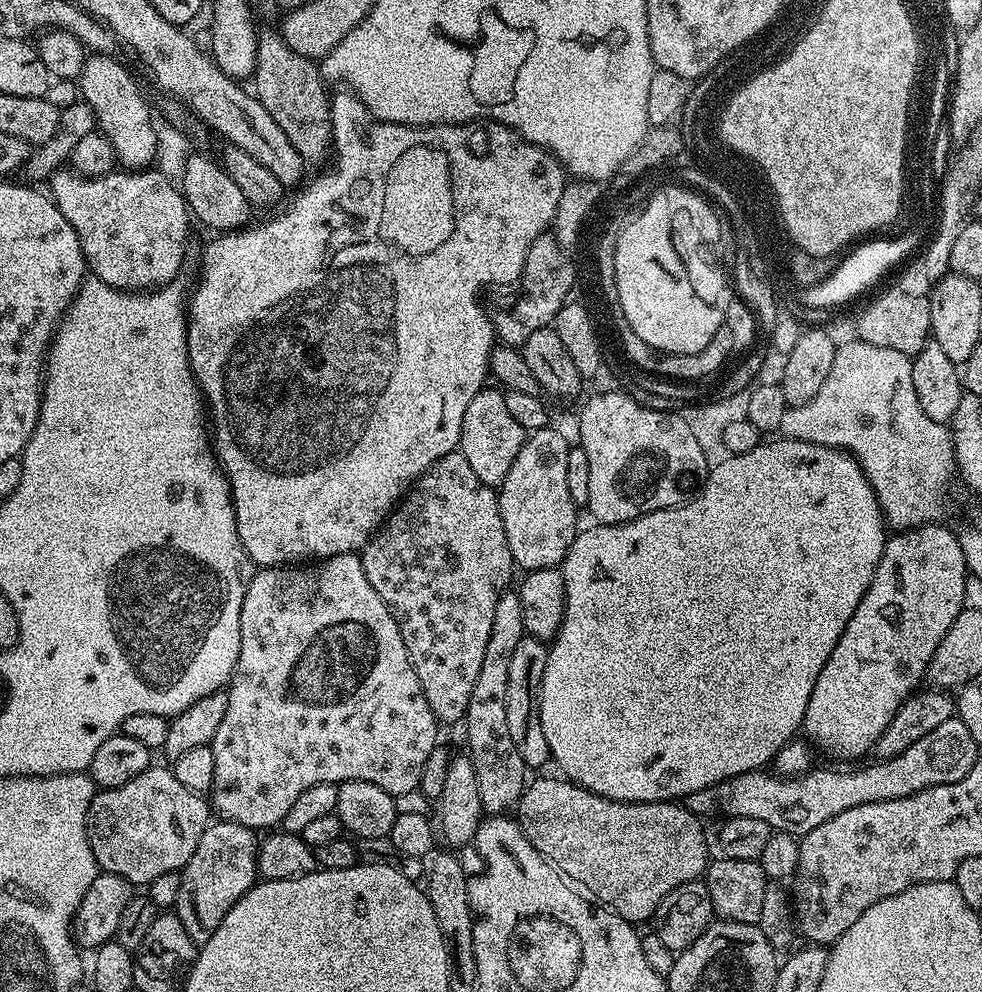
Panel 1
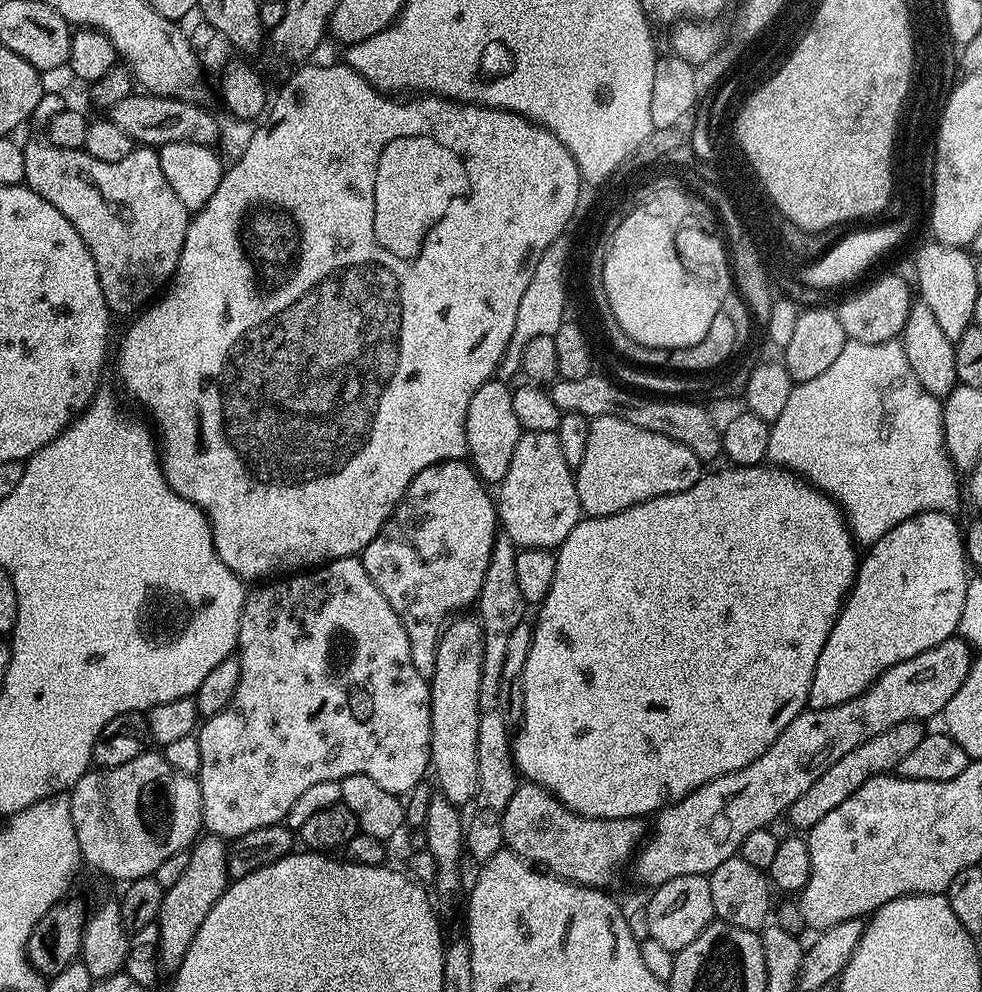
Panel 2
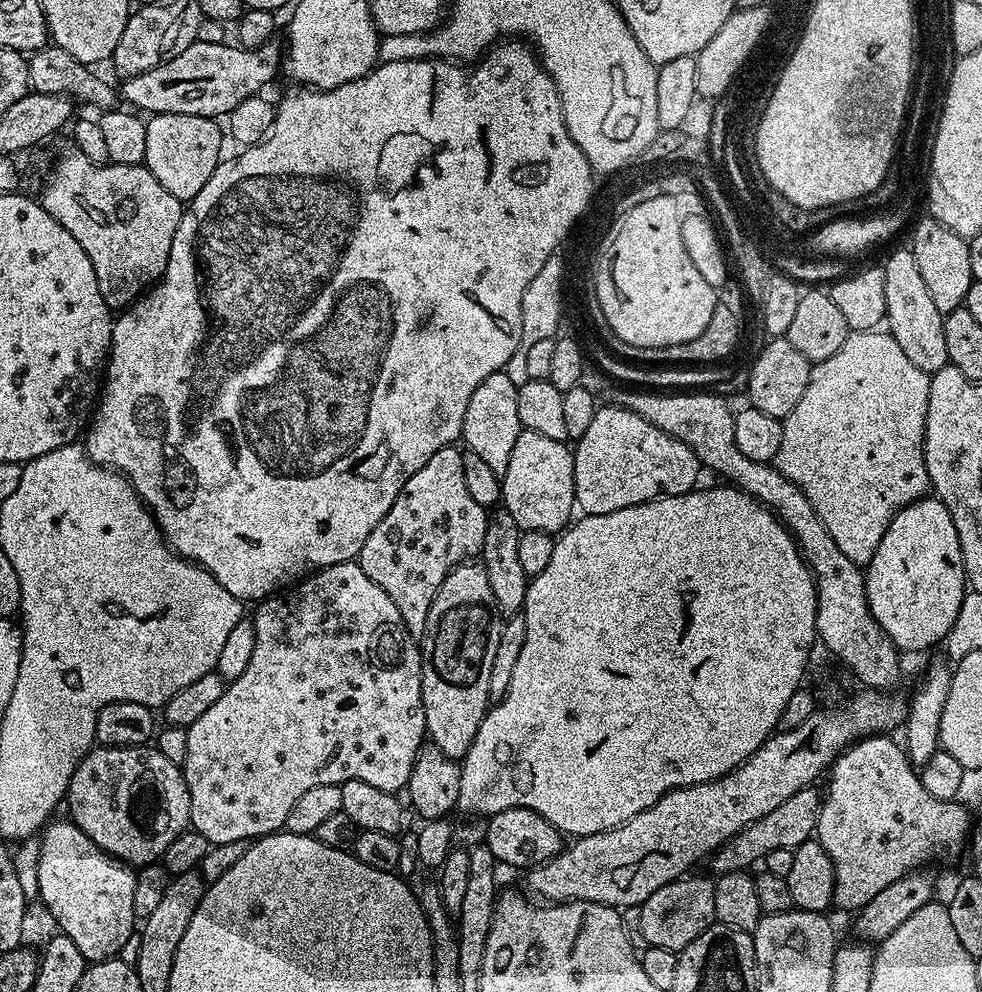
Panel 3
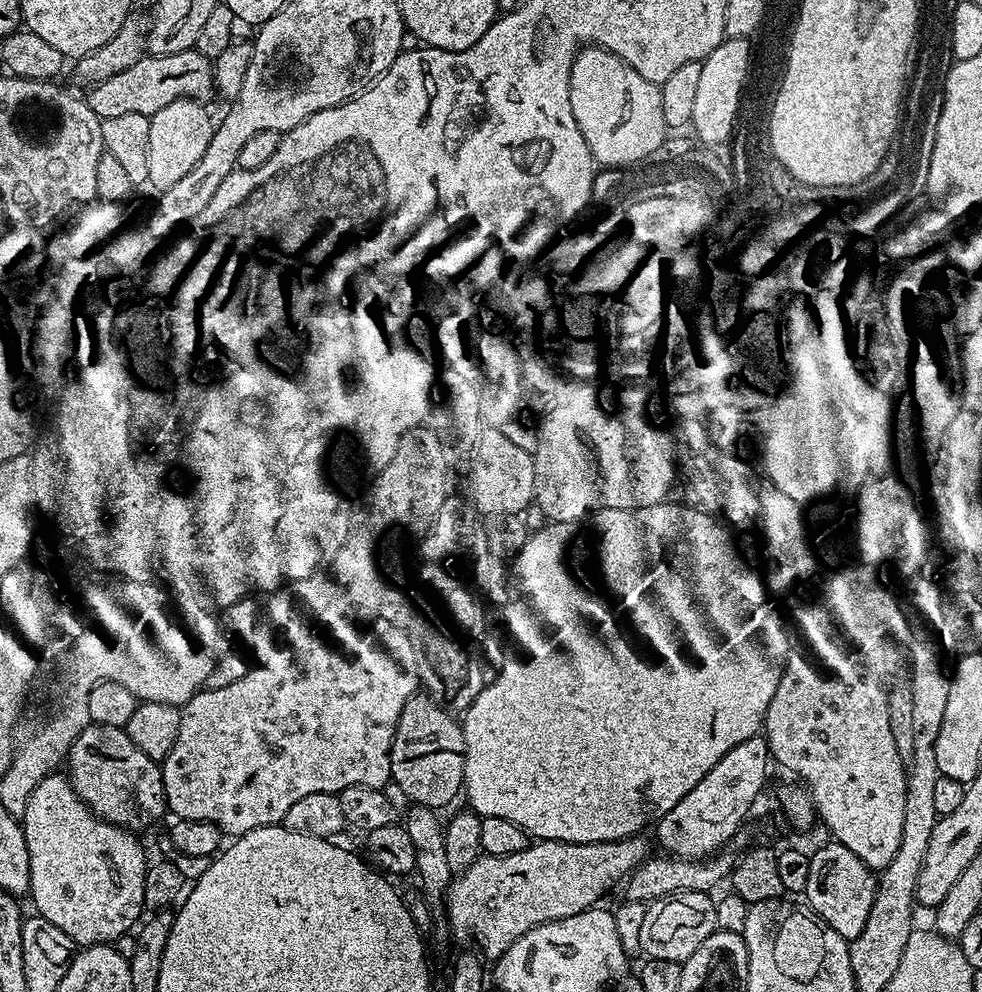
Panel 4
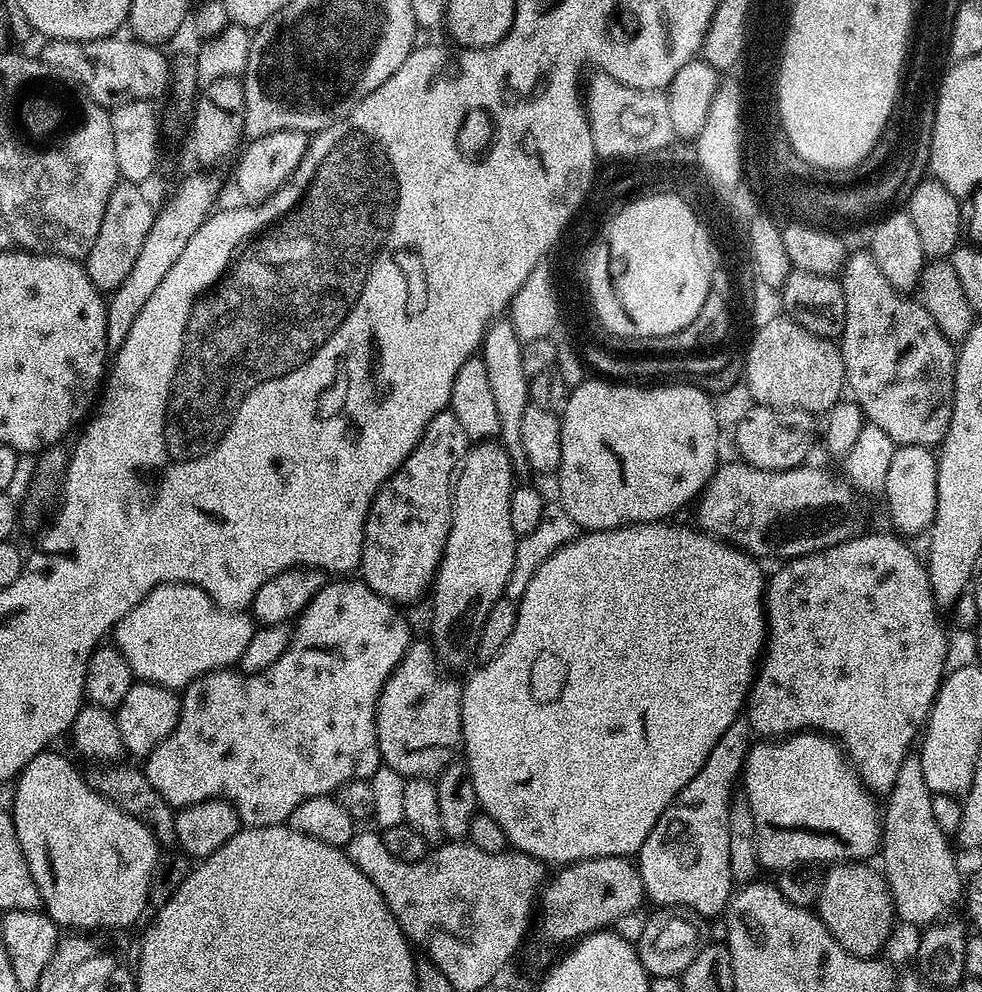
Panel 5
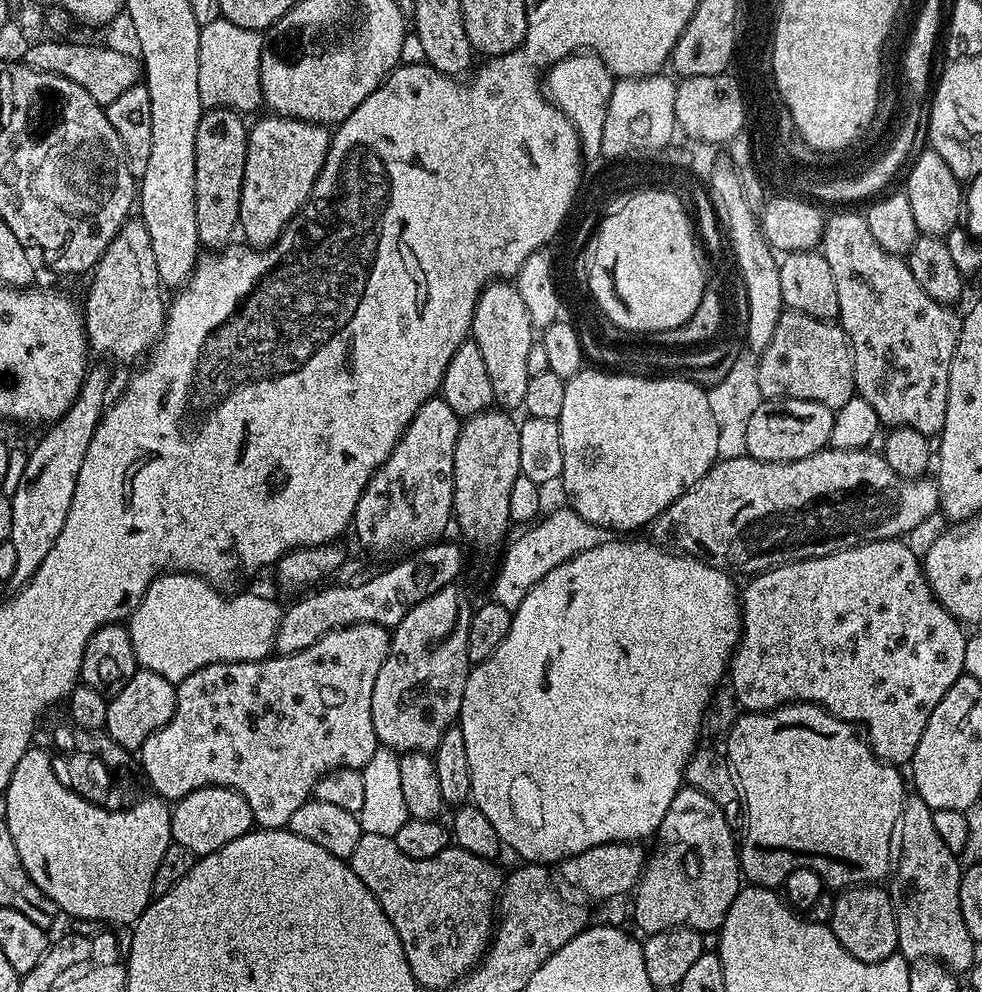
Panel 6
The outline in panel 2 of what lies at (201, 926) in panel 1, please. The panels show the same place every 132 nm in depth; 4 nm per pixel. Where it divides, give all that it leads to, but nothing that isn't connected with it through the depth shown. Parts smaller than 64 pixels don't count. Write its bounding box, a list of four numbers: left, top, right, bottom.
[158,834,230,974]

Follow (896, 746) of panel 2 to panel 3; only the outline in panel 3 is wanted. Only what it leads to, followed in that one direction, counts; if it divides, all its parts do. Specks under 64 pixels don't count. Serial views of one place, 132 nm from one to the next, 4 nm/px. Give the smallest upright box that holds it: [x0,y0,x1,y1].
[710,786,822,874]

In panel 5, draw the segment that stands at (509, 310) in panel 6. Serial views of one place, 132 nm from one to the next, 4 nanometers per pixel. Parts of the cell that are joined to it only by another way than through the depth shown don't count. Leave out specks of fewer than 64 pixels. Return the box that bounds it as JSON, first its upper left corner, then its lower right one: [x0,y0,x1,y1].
[482,318,530,462]

